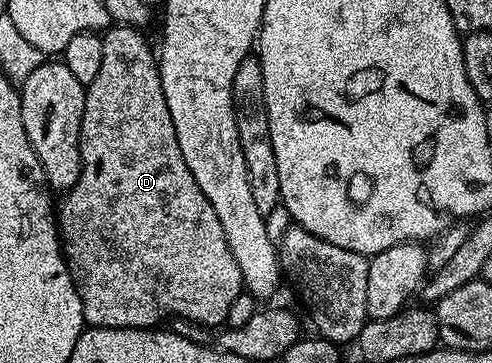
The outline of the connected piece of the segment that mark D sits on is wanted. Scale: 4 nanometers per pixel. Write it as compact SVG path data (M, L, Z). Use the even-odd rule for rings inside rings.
M112 26L102 33L101 70L97 70L97 78L86 85L85 110L81 118L81 134L79 149L81 150L81 174L73 187L68 188L63 200L57 204L57 227L63 249L63 258L67 269L75 283L77 294L81 298L83 319L92 328L150 328L158 325L158 320L186 320L192 326L208 326L207 324L226 325L229 308L233 300L244 291L241 270L237 270L237 262L229 250L229 242L225 242L225 230L221 230L221 218L217 218L217 210L209 206L209 198L201 194L201 186L193 178L189 166L185 166L185 158L181 154L181 146L177 146L177 130L173 130L173 118L169 114L169 106L165 102L165 90L161 90L159 77L159 61L156 53L147 45L144 33L137 28Z

